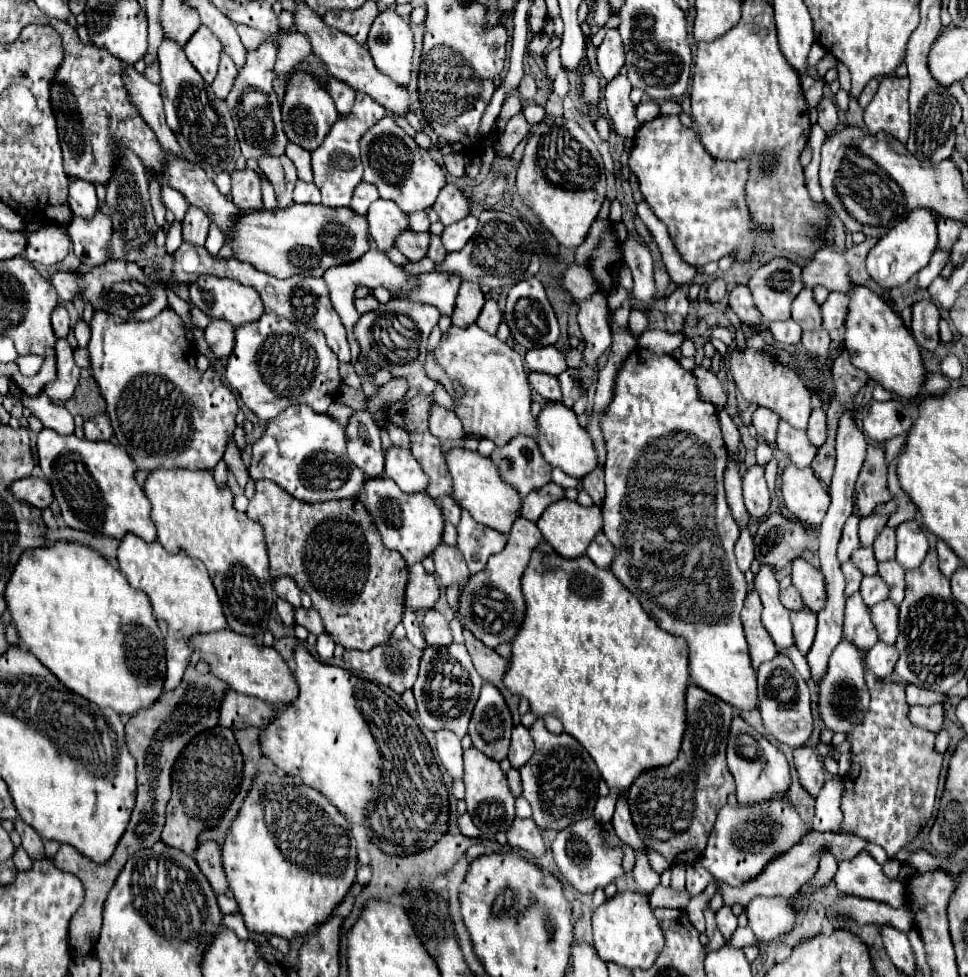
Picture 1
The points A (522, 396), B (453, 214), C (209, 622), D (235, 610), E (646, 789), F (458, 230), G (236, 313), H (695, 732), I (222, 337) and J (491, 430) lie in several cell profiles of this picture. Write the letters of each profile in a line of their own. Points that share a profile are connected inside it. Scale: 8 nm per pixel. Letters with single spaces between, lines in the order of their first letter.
A J
B
C
D
E H
F
G
I

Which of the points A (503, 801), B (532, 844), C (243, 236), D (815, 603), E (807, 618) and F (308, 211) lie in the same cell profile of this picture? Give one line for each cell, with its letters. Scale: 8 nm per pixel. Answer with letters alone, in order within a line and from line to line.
A
B
C F
D
E

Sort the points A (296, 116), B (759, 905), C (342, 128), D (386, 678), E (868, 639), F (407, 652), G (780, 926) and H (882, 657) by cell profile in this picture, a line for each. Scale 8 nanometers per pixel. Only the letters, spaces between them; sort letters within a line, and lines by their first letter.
A
B G
C
D F
E
H

